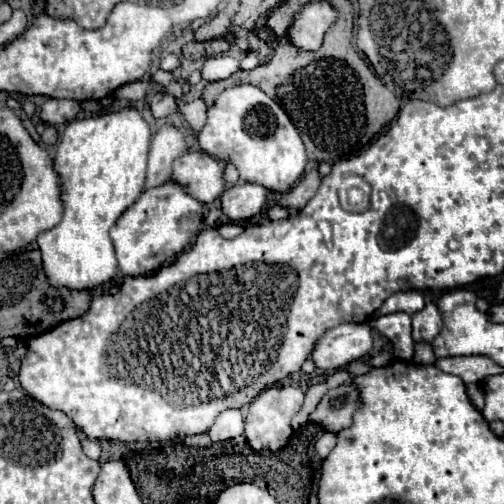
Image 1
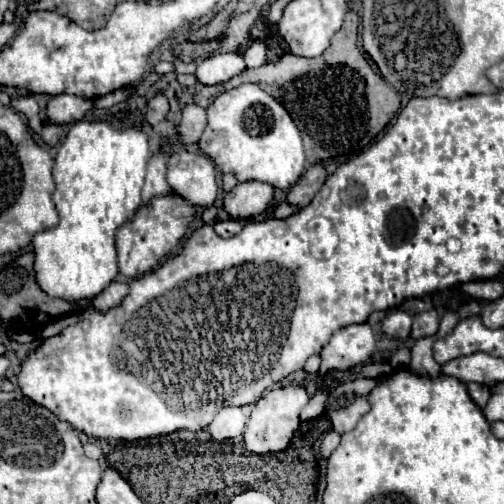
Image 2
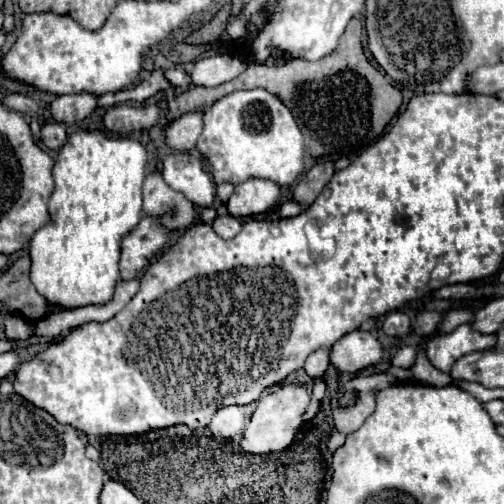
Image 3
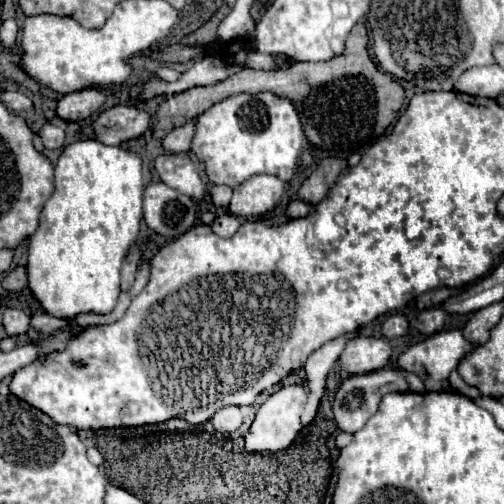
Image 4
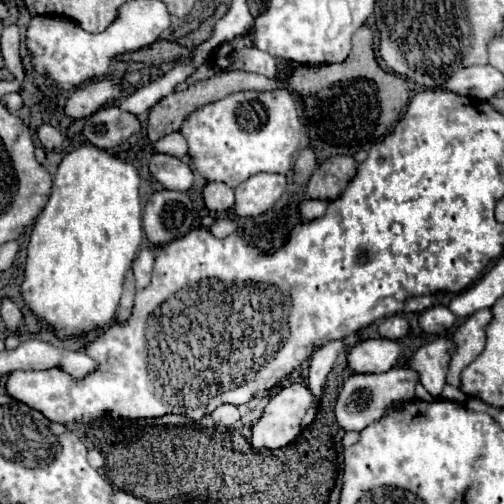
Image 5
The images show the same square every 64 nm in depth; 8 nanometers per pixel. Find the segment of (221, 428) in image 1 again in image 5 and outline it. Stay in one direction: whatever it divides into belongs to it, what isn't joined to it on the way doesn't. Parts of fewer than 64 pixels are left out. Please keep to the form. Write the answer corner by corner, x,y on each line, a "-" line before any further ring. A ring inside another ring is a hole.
224,404
224,406
220,406
220,408
214,410
212,418
220,426
234,426
234,424
238,424
238,408
230,406
230,404

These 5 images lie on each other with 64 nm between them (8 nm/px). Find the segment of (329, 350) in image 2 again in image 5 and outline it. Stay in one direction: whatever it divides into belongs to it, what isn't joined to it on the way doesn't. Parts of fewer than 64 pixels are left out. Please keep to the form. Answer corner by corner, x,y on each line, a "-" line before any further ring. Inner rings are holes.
364,340
348,352
348,366
358,374
386,372
396,366
402,346
396,340

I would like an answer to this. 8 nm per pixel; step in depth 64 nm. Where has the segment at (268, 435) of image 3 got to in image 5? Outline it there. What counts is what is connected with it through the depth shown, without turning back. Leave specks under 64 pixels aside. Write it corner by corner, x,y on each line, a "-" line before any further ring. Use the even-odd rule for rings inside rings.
306,384
282,388
266,404
260,420
252,426
250,446
256,450
276,450
288,446
300,432
300,420
312,404
312,392

